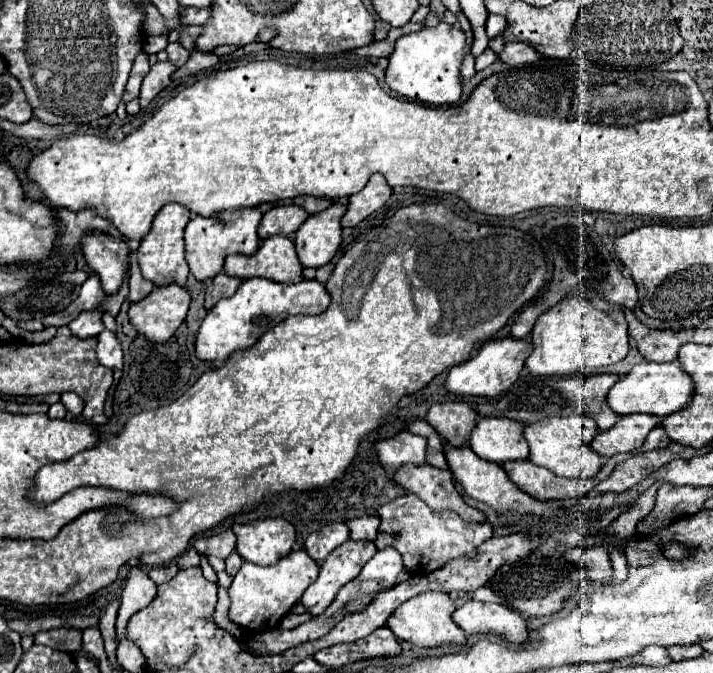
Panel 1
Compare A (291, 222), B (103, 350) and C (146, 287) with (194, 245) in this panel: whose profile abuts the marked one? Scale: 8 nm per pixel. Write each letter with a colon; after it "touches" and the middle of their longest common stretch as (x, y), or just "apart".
A: touches (257, 228)
B: apart
C: apart

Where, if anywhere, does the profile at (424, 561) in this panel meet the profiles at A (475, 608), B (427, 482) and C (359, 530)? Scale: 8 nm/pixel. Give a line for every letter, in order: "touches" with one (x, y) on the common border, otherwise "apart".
A: apart
B: touches (444, 509)
C: touches (378, 527)

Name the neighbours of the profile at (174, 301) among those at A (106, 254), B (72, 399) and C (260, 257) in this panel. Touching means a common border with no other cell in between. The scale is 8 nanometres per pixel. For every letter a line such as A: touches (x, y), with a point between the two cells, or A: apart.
A: apart
B: apart
C: apart

